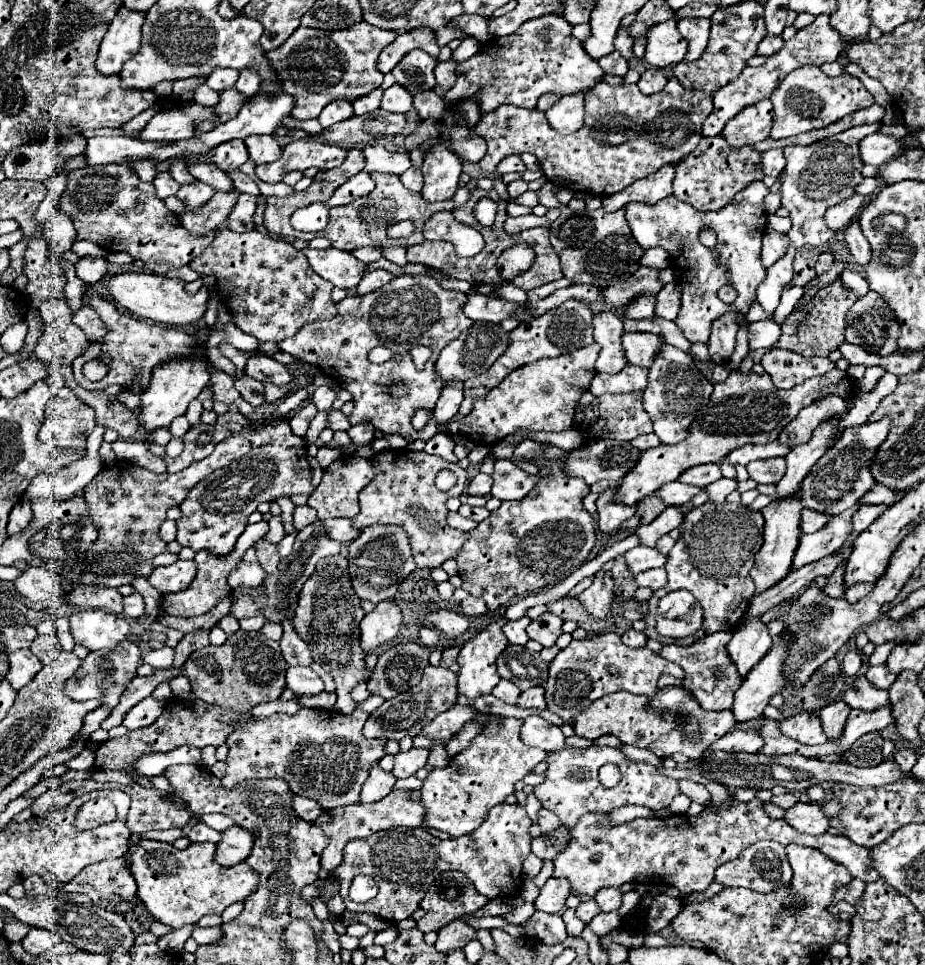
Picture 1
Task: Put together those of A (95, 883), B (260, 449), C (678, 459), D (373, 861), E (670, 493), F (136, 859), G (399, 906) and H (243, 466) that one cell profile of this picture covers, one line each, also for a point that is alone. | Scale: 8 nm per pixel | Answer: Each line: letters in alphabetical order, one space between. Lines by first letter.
A
B H
C
D G
E
F

